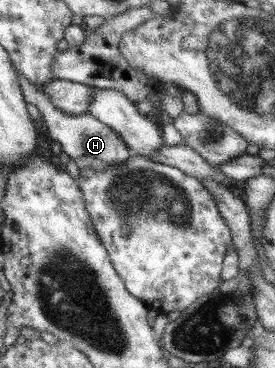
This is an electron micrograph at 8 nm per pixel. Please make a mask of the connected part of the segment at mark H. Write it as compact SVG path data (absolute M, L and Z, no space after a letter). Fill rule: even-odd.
M17 73L18 84L22 93L22 98L26 103L32 103L35 105L42 115L44 120L44 127L48 131L48 137L51 141L56 141L62 152L64 152L70 160L72 160L79 171L84 169L92 169L92 171L104 171L104 169L121 165L125 163L130 157L130 151L124 144L124 141L118 137L116 132L108 126L102 124L102 122L96 120L94 116L86 113L72 115L62 112L62 110L56 108L48 97L40 91L32 83L24 80L21 74Z

